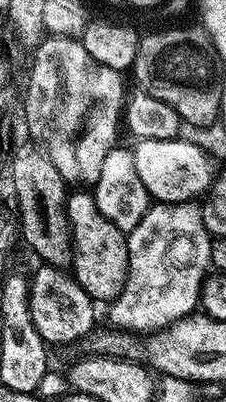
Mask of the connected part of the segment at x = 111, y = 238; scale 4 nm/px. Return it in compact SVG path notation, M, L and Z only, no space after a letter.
M71 191L66 206L68 229L72 238L73 276L93 301L110 302L119 296L128 276L127 237L97 210L93 193Z

